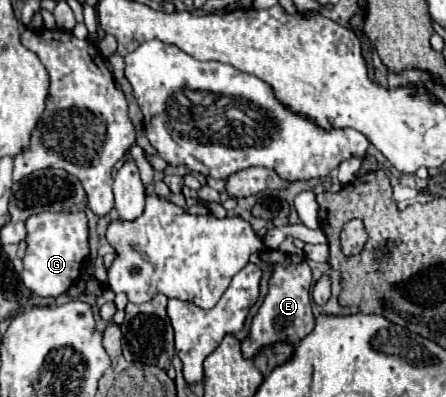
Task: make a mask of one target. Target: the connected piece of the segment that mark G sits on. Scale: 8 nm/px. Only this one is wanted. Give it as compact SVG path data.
M84 210L78 212L40 212L26 220L26 254L22 284L44 298L58 298L80 278L90 254L90 230Z

